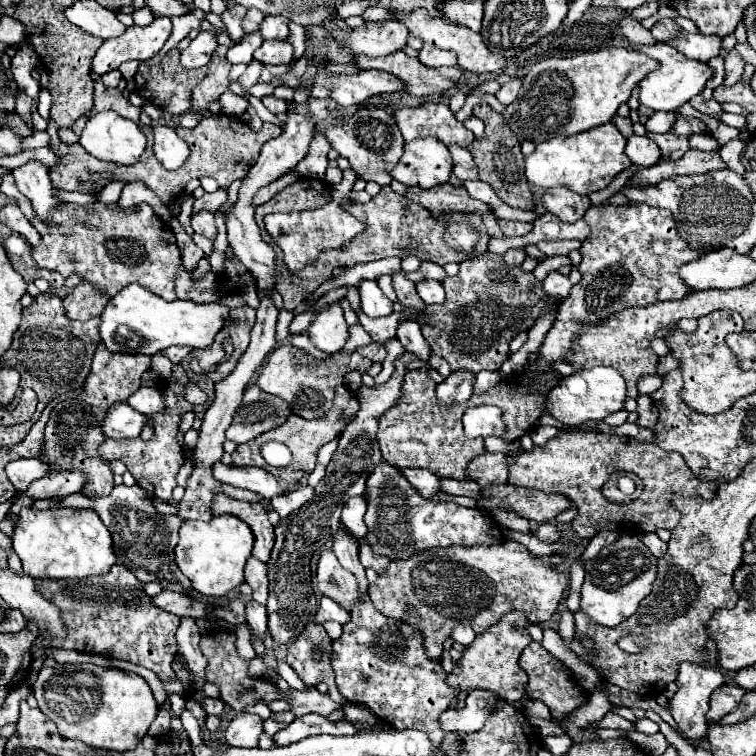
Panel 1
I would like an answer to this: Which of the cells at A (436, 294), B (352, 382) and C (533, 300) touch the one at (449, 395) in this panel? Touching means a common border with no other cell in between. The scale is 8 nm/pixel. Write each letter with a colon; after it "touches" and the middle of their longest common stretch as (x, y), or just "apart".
A: apart
B: apart
C: touches (465, 370)

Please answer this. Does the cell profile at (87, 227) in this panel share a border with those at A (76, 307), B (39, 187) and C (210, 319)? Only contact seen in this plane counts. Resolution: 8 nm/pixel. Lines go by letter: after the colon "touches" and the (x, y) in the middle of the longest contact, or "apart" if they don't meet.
A: touches (98, 287)
B: touches (48, 226)
C: touches (146, 288)

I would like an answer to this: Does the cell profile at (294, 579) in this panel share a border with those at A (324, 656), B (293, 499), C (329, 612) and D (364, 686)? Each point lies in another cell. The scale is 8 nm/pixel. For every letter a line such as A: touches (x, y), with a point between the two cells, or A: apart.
A: touches (300, 631)
B: touches (301, 506)
C: touches (316, 611)
D: touches (333, 537)

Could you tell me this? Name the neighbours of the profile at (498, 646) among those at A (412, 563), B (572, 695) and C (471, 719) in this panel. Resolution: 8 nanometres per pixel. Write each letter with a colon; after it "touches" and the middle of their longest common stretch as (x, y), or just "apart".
A: touches (503, 616)
B: touches (521, 668)
C: touches (490, 690)

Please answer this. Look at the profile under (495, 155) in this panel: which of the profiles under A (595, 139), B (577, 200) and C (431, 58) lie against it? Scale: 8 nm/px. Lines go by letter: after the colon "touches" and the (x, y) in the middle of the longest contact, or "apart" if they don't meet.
A: touches (524, 172)
B: touches (532, 199)
C: apart

